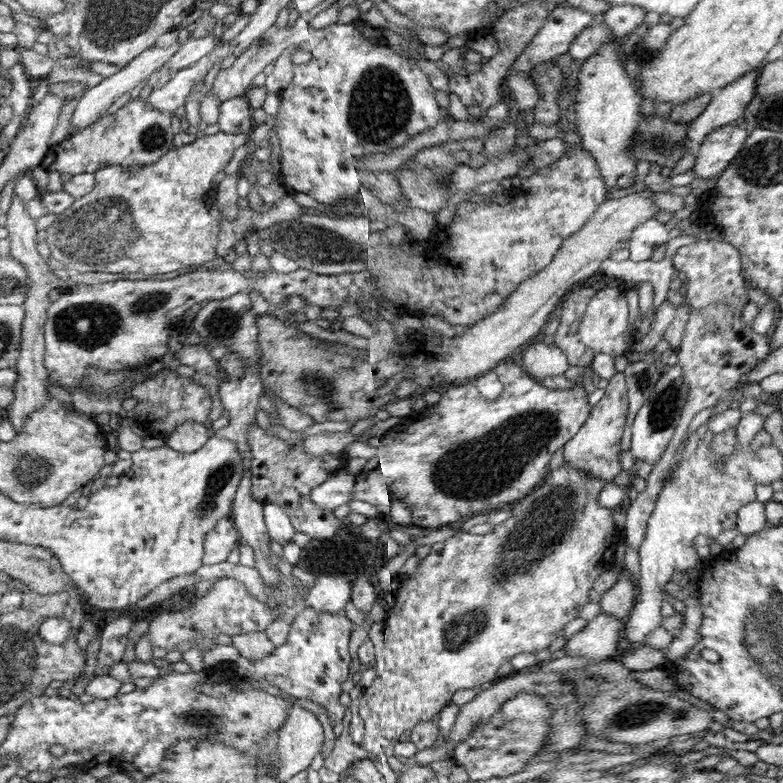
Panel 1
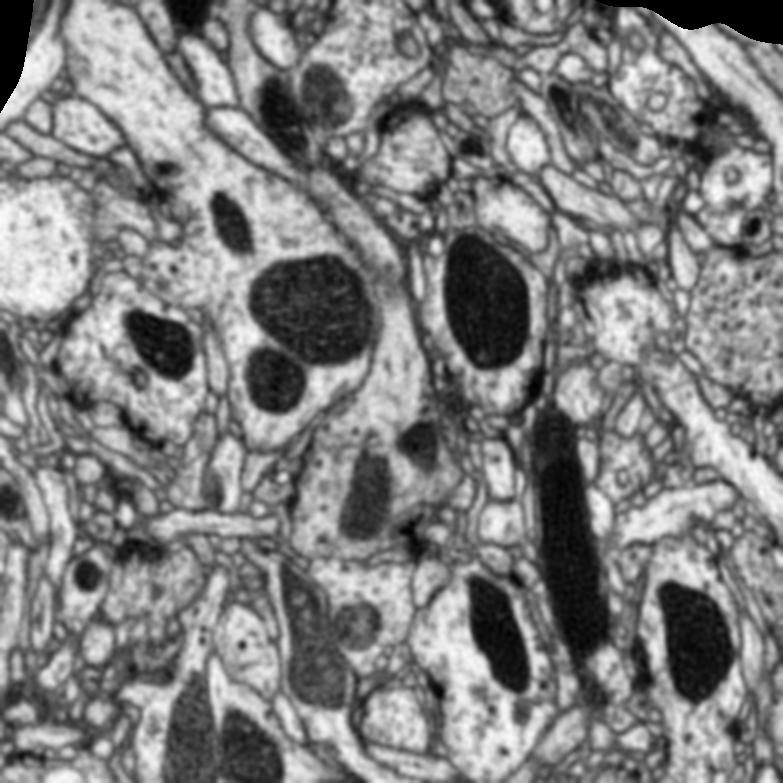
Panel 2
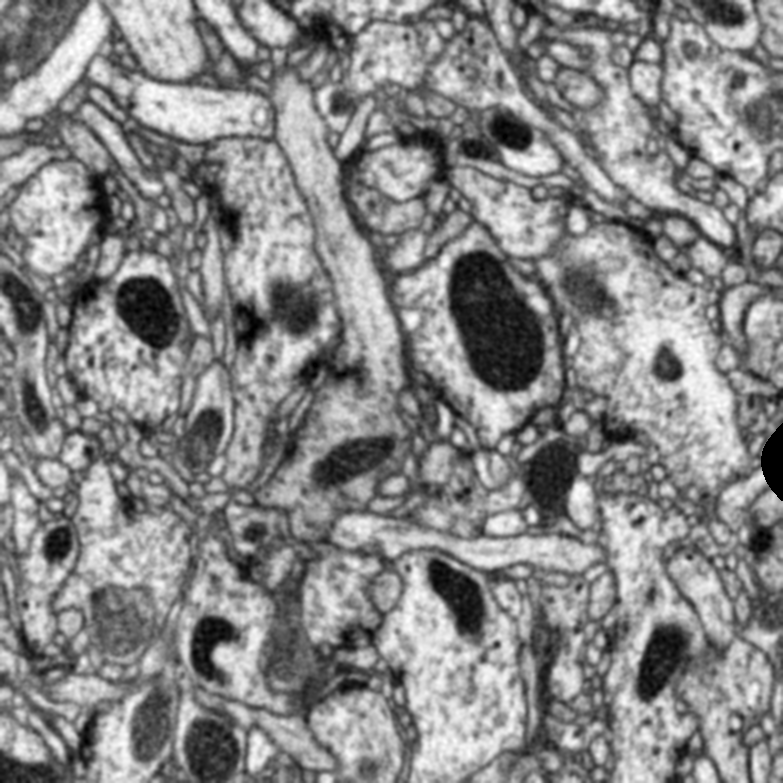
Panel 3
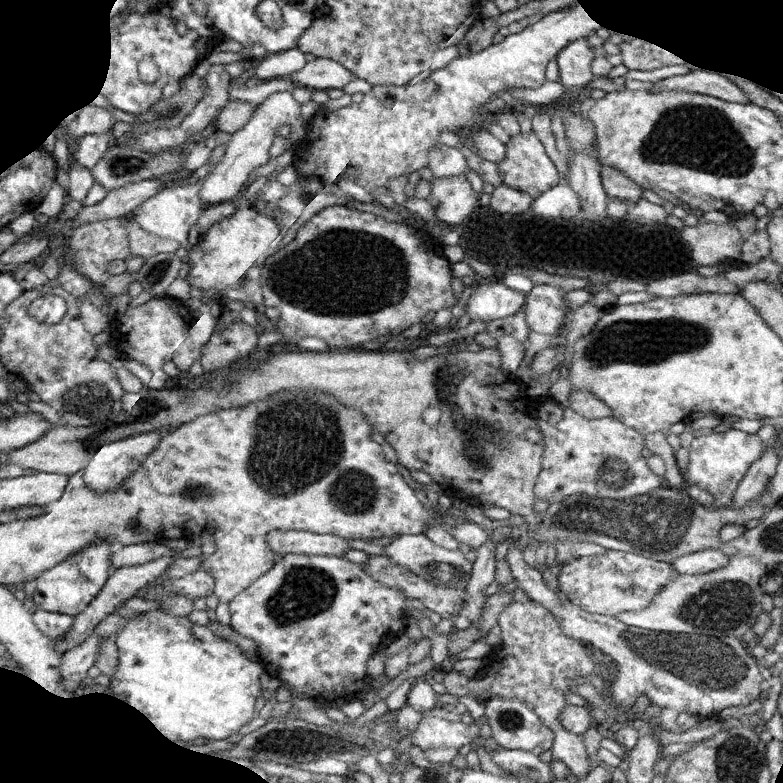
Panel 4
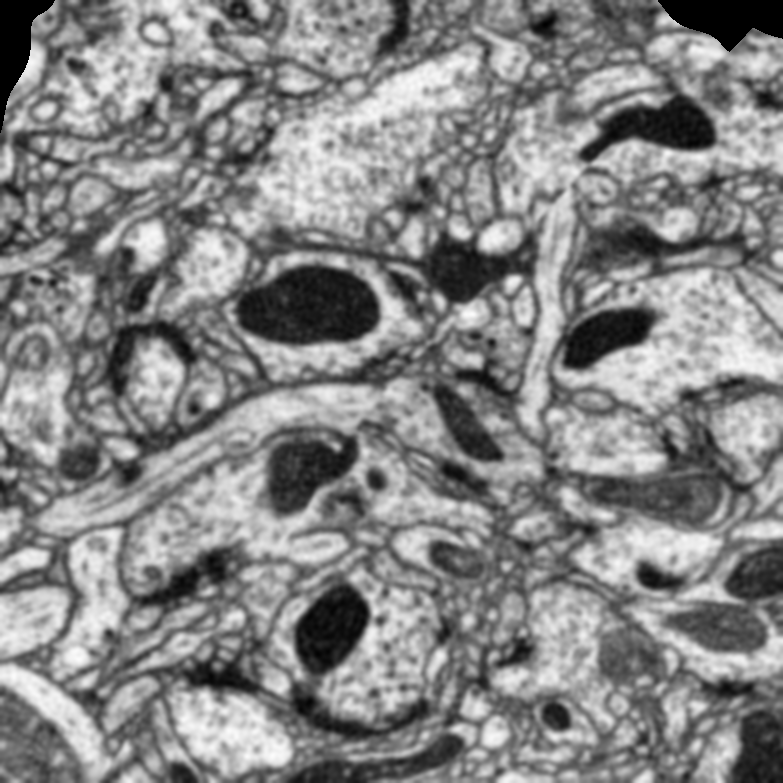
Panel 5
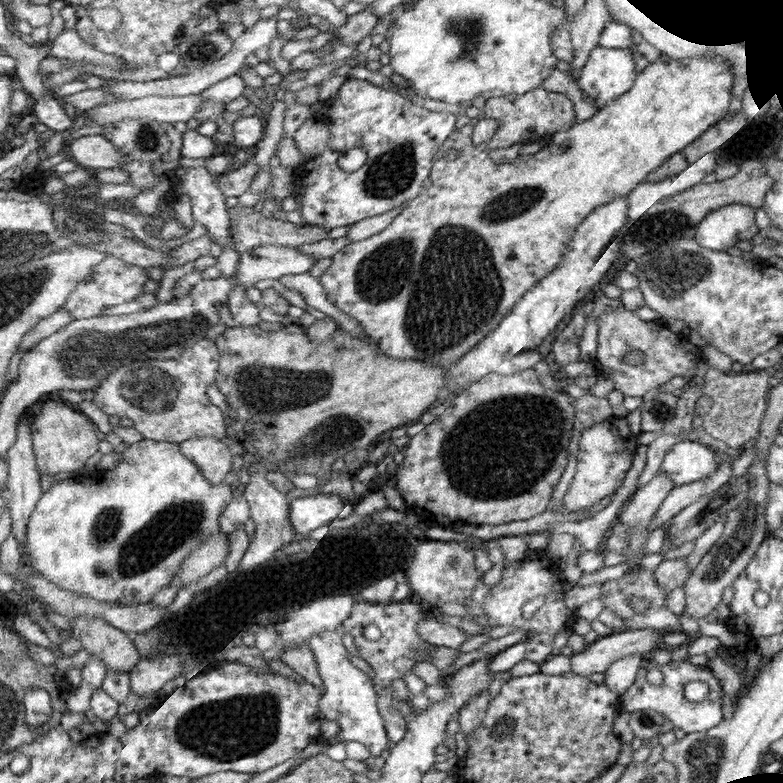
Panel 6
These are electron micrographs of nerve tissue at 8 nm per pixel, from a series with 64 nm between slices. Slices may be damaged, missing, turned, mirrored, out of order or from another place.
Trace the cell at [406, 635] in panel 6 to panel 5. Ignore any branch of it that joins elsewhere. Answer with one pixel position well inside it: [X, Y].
[478, 191]

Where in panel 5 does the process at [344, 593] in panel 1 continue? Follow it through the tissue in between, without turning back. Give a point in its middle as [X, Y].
[493, 239]

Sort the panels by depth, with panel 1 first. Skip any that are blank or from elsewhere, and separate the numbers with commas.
1, 3, 5, 4, 2, 6

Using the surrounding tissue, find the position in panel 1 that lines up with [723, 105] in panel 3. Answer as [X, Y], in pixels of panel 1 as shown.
[767, 596]

